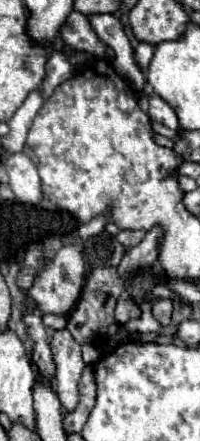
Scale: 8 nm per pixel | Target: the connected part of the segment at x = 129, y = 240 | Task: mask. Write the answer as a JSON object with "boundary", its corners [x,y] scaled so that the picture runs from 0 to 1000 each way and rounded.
{"boundary":[[[600,524],[600,528],[580,533],[580,542],[590,542],[630,565],[650,565],[650,560],[680,560],[680,556],[720,542],[720,524]]]}

